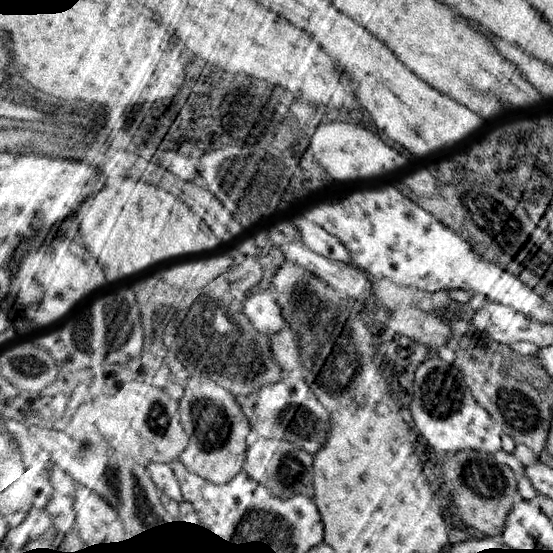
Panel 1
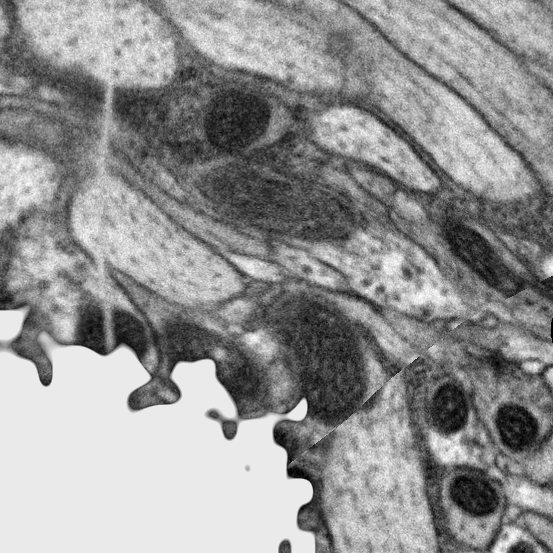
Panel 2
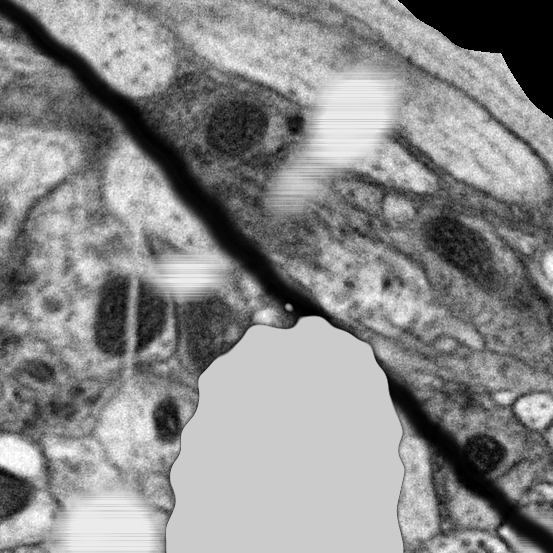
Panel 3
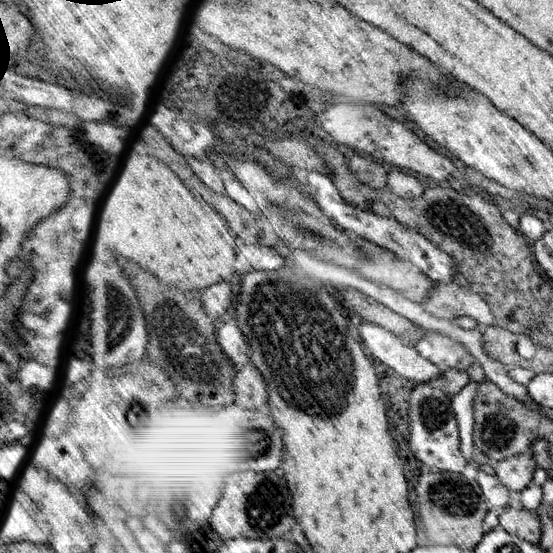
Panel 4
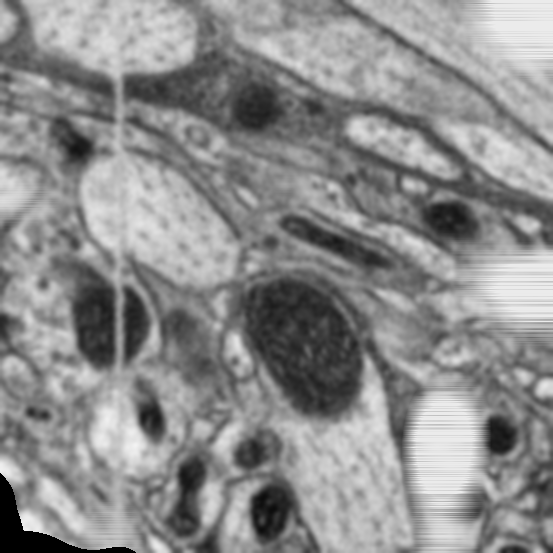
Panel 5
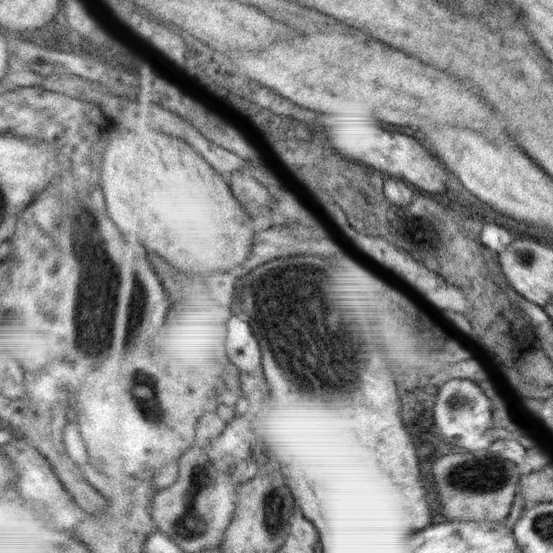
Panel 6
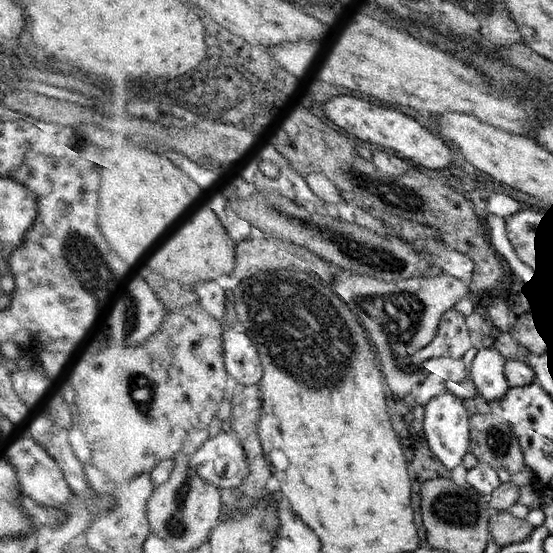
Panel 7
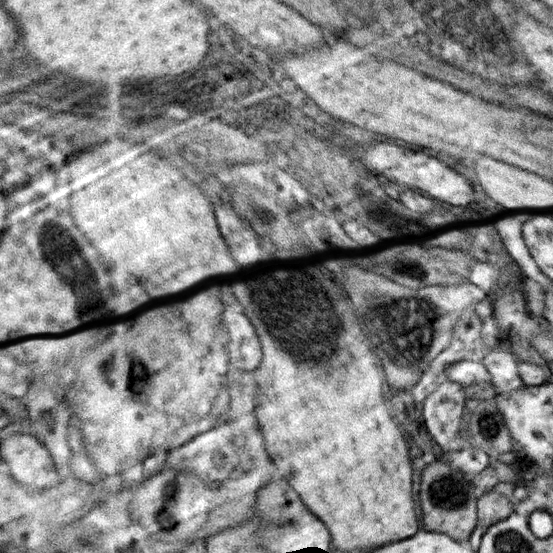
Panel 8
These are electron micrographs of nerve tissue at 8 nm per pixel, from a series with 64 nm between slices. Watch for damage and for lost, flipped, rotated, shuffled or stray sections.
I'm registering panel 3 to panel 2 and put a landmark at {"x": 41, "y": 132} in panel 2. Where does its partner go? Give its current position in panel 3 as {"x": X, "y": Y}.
{"x": 67, "y": 107}

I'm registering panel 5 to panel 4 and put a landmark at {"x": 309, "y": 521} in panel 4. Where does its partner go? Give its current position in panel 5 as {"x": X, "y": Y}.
{"x": 315, "y": 524}

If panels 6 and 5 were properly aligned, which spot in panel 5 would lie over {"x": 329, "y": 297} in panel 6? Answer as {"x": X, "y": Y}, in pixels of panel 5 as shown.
{"x": 316, "y": 306}

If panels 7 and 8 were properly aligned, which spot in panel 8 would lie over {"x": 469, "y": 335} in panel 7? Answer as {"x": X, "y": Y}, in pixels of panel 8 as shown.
{"x": 487, "y": 339}

